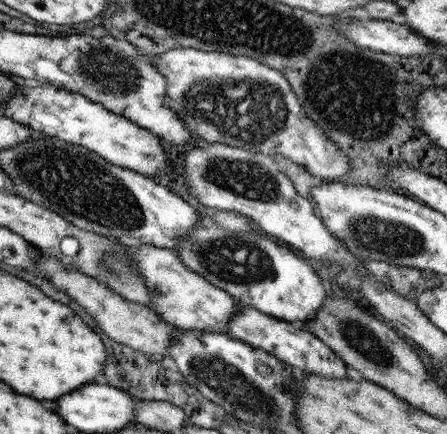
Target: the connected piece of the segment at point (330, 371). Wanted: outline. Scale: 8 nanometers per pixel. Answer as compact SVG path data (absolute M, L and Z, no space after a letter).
M242 306L240 312L234 318L230 318L228 332L231 337L244 341L254 348L261 348L287 362L295 368L295 371L296 368L300 368L306 374L320 374L324 378L342 378L342 380L348 378L346 364L314 333L282 319L268 316L254 307Z

